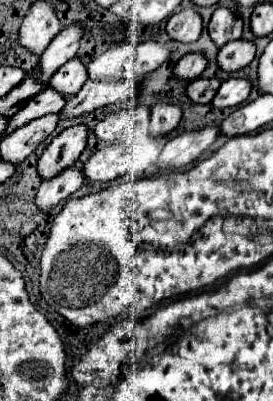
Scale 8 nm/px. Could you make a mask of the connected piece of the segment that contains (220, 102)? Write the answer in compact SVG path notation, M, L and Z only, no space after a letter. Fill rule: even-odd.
M231 77L227 81L221 83L215 99L211 101L213 107L219 107L219 109L225 109L225 107L235 107L239 103L243 103L249 93L251 93L251 87L253 83L249 79L241 79L241 77Z

